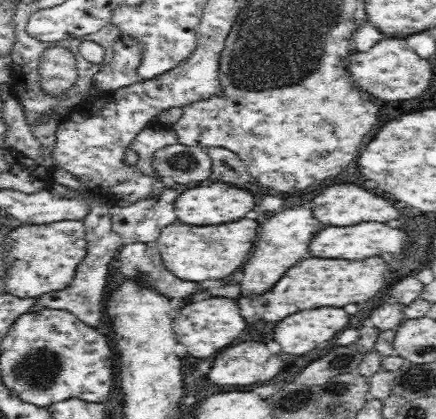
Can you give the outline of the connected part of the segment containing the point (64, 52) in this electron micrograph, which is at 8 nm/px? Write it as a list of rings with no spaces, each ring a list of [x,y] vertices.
[[[50,46],[43,50],[39,58],[38,72],[41,76],[41,88],[47,94],[57,99],[65,98],[66,90],[69,90],[78,79],[78,68],[76,67],[76,58],[73,51],[63,46]]]

